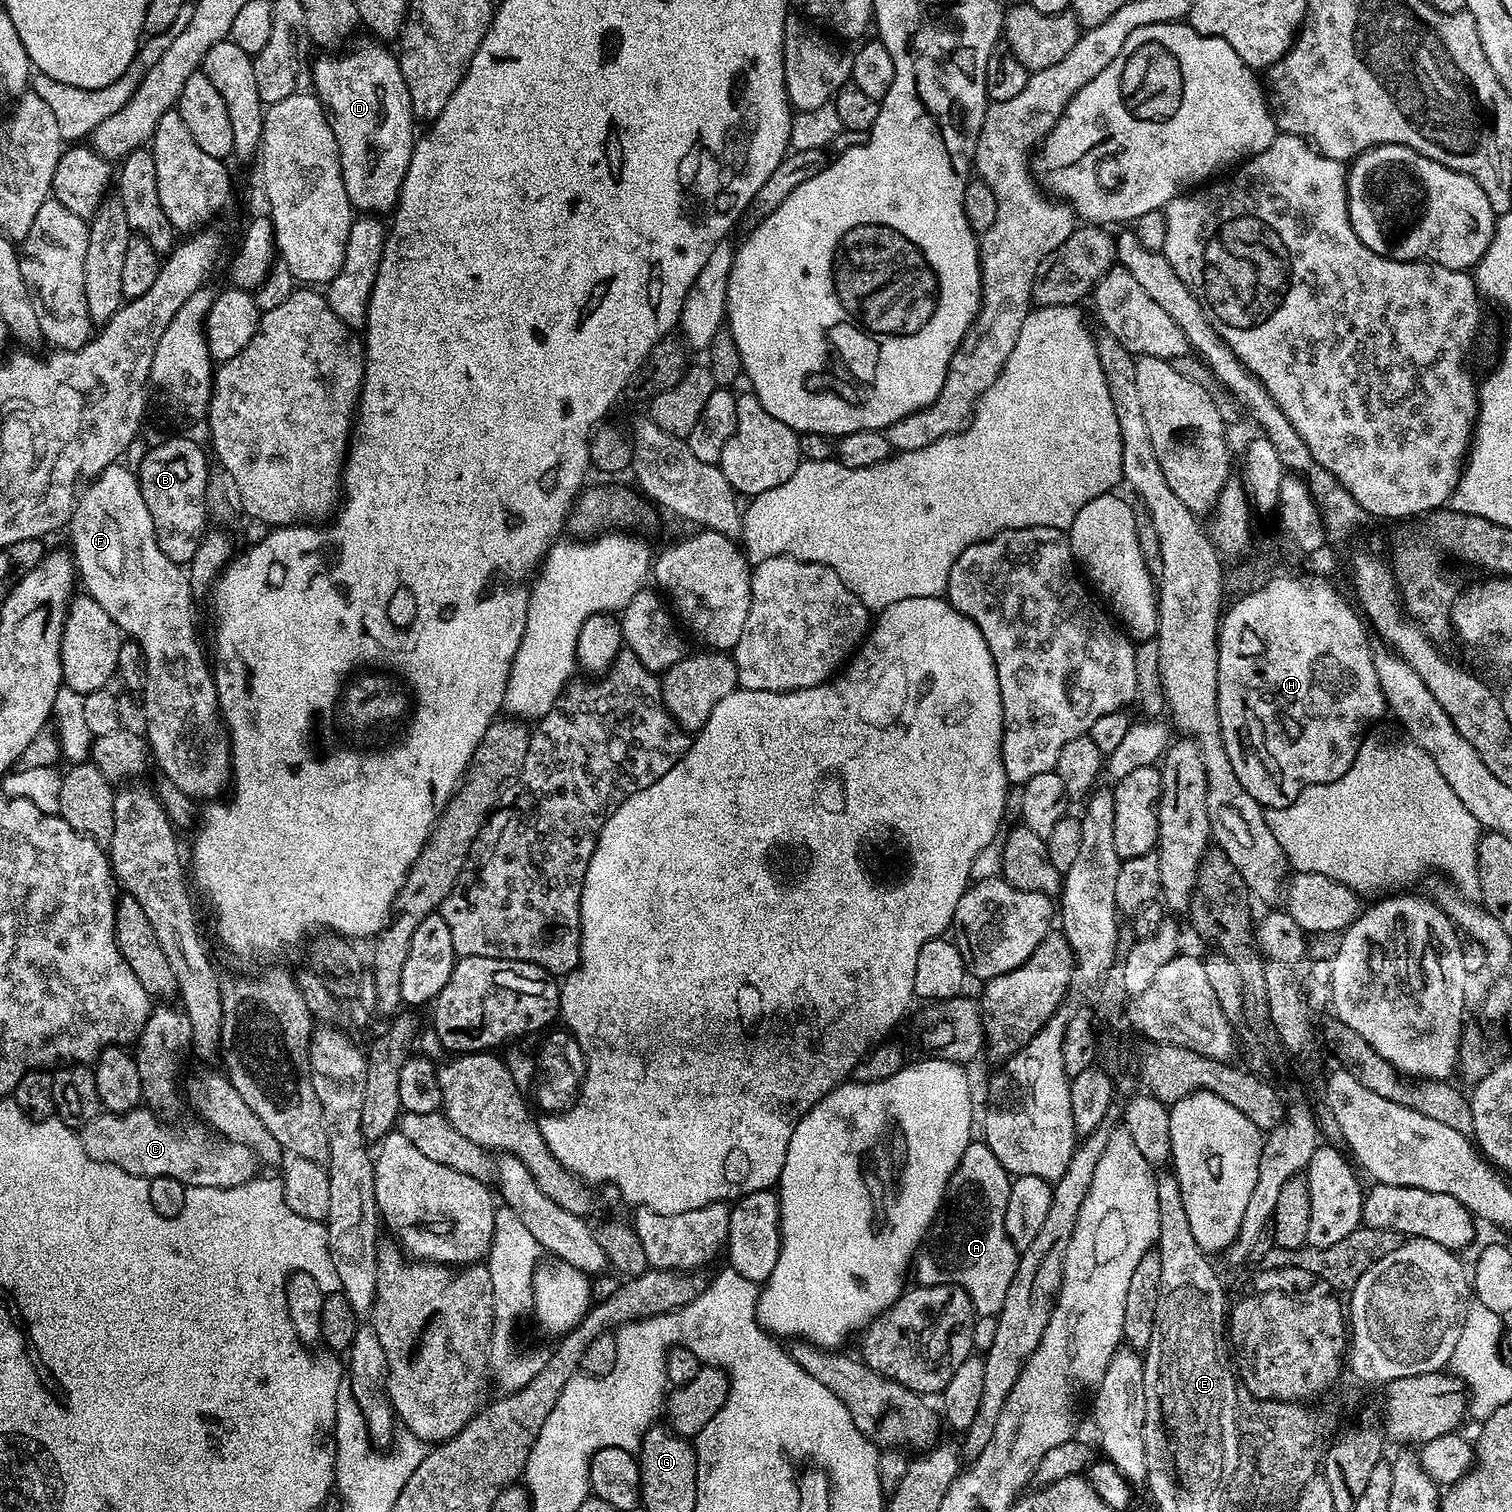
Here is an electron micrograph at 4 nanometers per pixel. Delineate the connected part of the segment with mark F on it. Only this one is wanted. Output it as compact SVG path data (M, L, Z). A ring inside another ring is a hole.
M117 462L106 466L91 481L92 484L88 489L79 493L76 509L72 511L70 521L70 529L72 528L72 544L74 549L74 563L79 579L82 581L82 588L87 595L94 598L97 609L101 613L104 612L109 621L120 629L125 637L136 640L140 643L140 649L144 655L144 669L146 670L146 678L144 679L144 691L142 699L144 699L144 728L146 739L150 749L151 759L160 766L163 777L170 782L174 782L174 786L178 786L178 790L182 790L188 796L199 798L199 796L208 796L204 798L216 798L220 791L229 787L232 779L232 754L230 751L230 741L226 731L226 725L220 715L220 703L216 697L216 681L212 678L212 668L210 667L209 657L206 655L206 648L196 641L196 620L192 617L192 595L194 589L189 576L181 565L170 562L170 558L166 558L166 554L162 554L162 550L158 546L158 538L154 534L154 518L150 518L150 510L146 510L146 498L142 498L142 490L140 482L135 471L132 472L128 468L123 468L123 463Z

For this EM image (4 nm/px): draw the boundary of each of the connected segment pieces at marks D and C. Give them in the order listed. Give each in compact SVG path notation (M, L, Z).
M371 42L372 44L360 44L353 52L348 52L345 56L332 56L336 54L320 54L315 57L312 65L312 88L314 94L319 100L324 102L324 110L328 113L332 129L334 130L334 138L338 142L338 150L340 151L340 165L342 166L342 182L346 186L346 194L350 198L353 209L360 214L388 214L395 209L398 198L400 197L400 187L406 178L406 170L410 166L410 158L412 157L412 148L416 145L418 139L417 121L412 114L410 106L410 90L406 90L406 82L400 73L400 61L395 55L392 56L387 52L385 45L380 42Z
M141 1106L130 1110L129 1112L105 1112L101 1110L94 1118L90 1118L90 1122L86 1122L84 1127L79 1129L78 1135L82 1146L86 1150L86 1154L90 1158L94 1158L94 1162L110 1162L110 1166L118 1166L122 1170L126 1170L126 1174L134 1174L135 1176L165 1176L166 1178L174 1178L178 1182L182 1182L185 1188L193 1188L194 1186L214 1186L215 1188L233 1188L234 1186L242 1186L246 1182L255 1180L258 1175L258 1159L255 1153L251 1151L245 1144L238 1144L235 1140L227 1140L219 1135L213 1134L207 1127L204 1128L171 1128L168 1124L163 1124L161 1117L153 1112L147 1106Z

